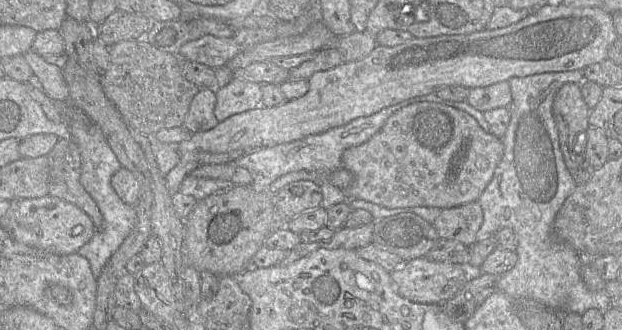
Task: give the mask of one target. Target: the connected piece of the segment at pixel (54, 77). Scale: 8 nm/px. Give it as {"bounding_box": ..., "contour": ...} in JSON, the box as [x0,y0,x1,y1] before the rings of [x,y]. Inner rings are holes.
{"bounding_box":[23,50,69,101],"contour":[[[32,50],[23,56],[44,87],[44,93],[54,101],[68,101],[69,89],[63,76],[63,69],[46,62],[42,56]]]}

